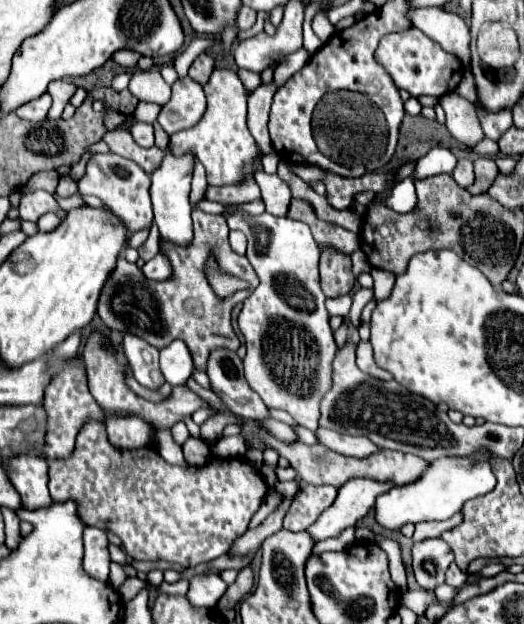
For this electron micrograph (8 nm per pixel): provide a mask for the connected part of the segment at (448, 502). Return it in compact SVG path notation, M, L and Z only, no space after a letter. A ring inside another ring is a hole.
M480 448L472 456L452 456L432 460L424 474L404 486L394 486L390 492L382 494L376 500L376 520L388 528L398 530L406 522L422 522L422 520L446 520L452 514L460 512L464 502L476 496L490 492L496 486L496 478L490 470L490 450Z

